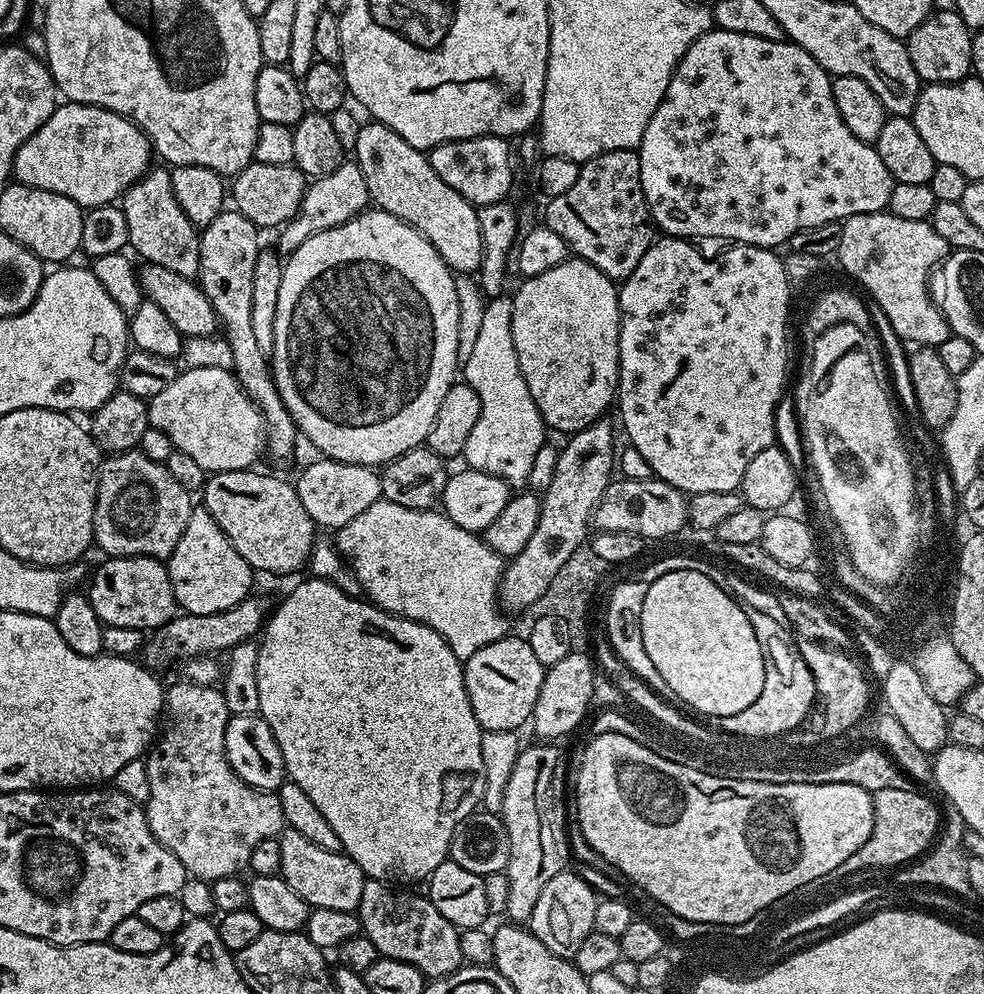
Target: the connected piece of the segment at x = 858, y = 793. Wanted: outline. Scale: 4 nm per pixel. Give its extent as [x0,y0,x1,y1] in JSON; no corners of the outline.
[576,733,874,922]

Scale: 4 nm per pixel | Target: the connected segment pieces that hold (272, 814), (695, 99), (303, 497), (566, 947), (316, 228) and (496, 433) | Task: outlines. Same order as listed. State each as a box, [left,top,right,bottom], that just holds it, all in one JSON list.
[[142,683,286,882],[638,30,894,249],[294,458,382,530],[530,870,598,958],[278,162,369,254],[462,294,546,486]]

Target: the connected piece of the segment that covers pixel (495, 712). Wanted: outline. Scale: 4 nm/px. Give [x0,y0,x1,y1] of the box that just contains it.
[463,634,546,732]

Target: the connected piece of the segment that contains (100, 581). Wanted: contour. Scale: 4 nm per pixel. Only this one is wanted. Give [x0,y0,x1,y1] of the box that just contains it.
[86,556,178,630]

